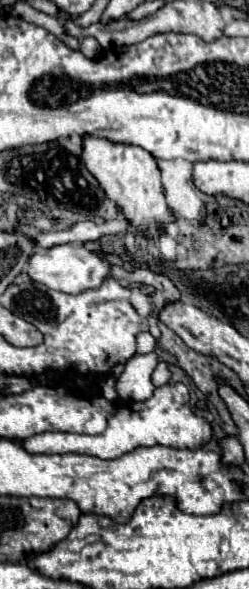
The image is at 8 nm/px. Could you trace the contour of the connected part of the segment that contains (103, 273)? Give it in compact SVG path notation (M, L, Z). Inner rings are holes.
M55 245L49 249L39 249L29 261L29 277L37 283L47 285L49 289L57 289L63 293L83 293L89 289L101 287L101 283L111 275L111 265L105 257L85 249L83 245Z

